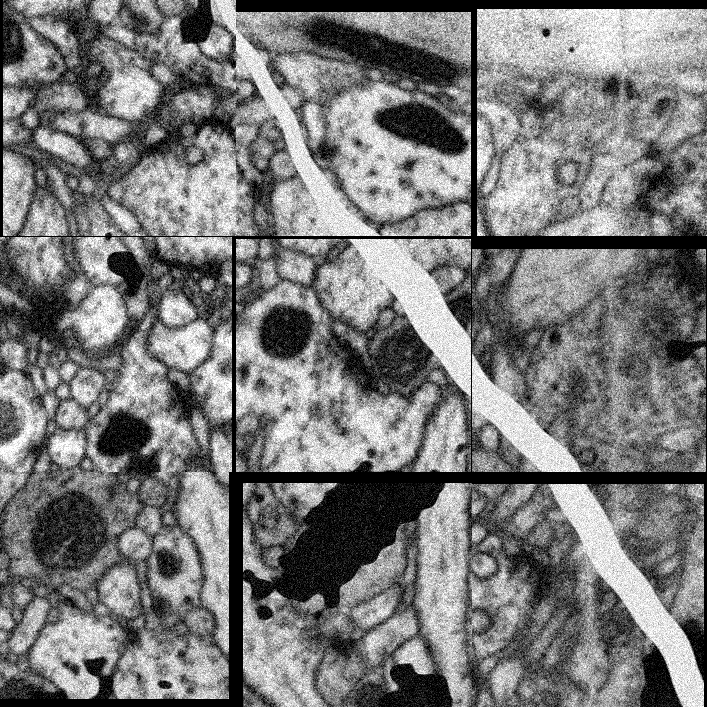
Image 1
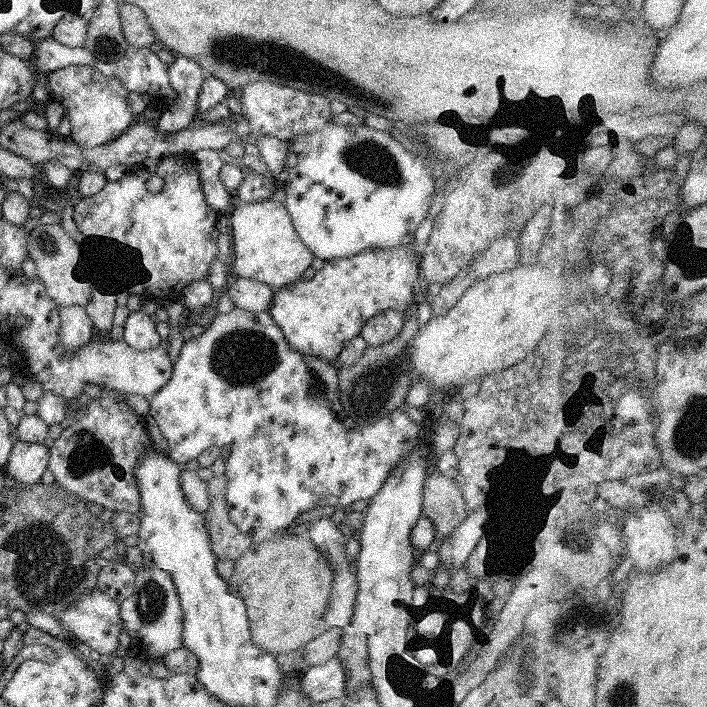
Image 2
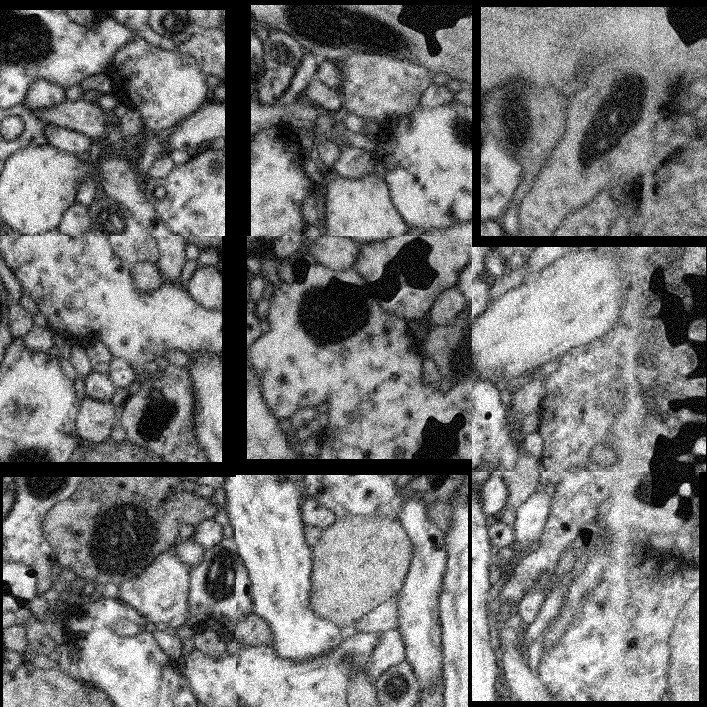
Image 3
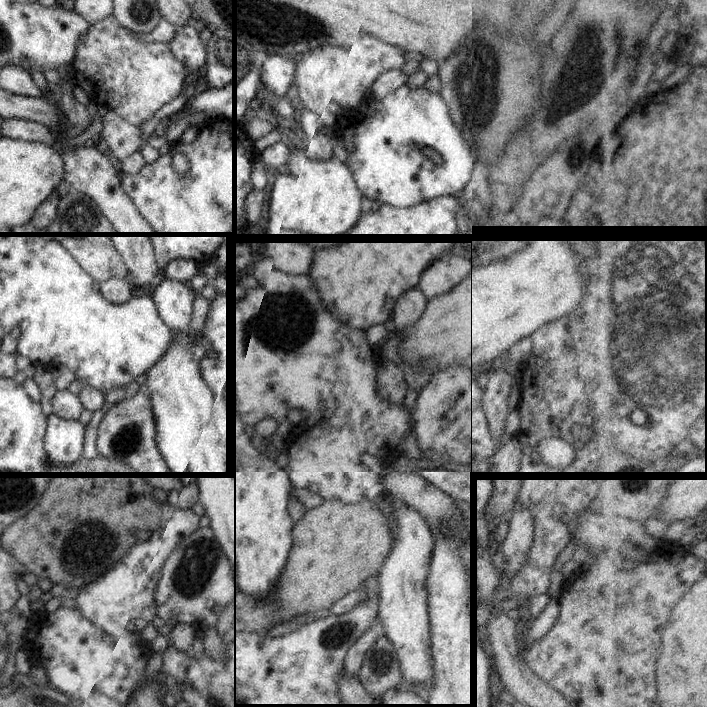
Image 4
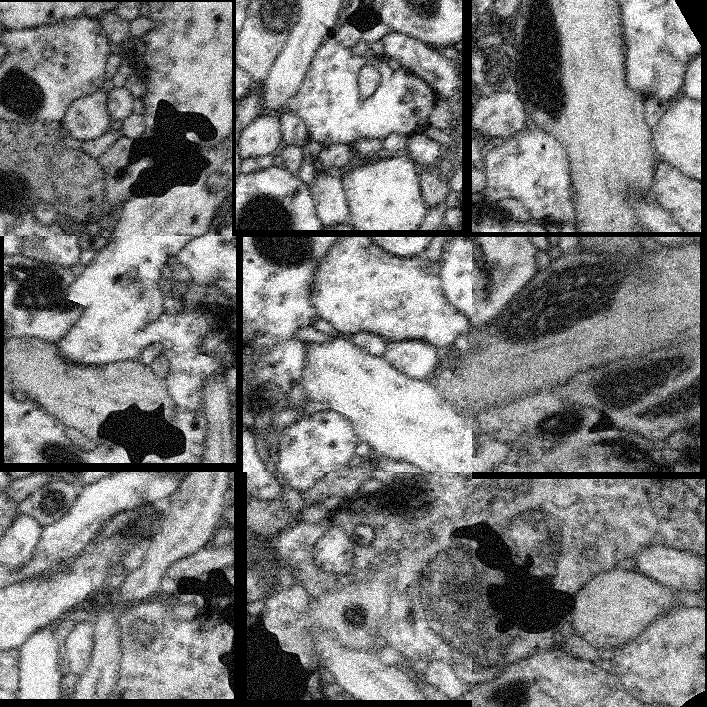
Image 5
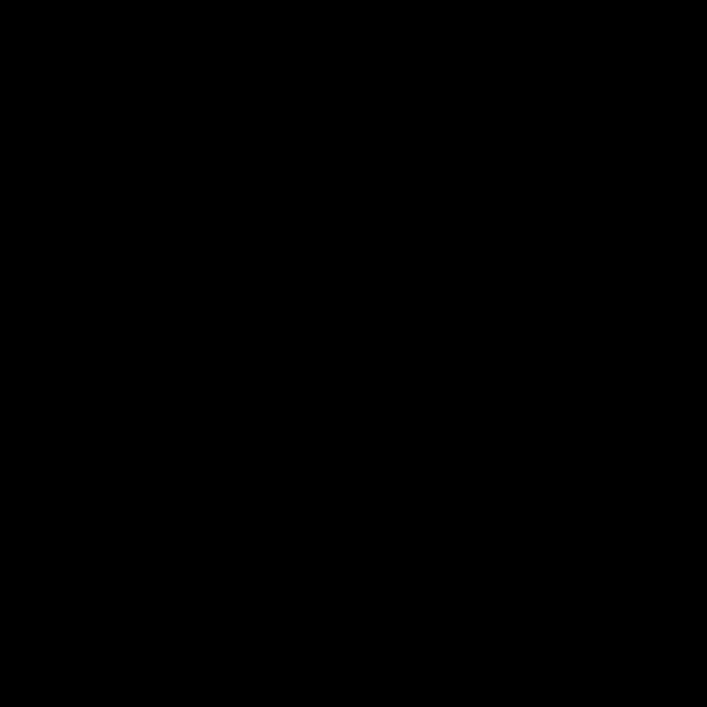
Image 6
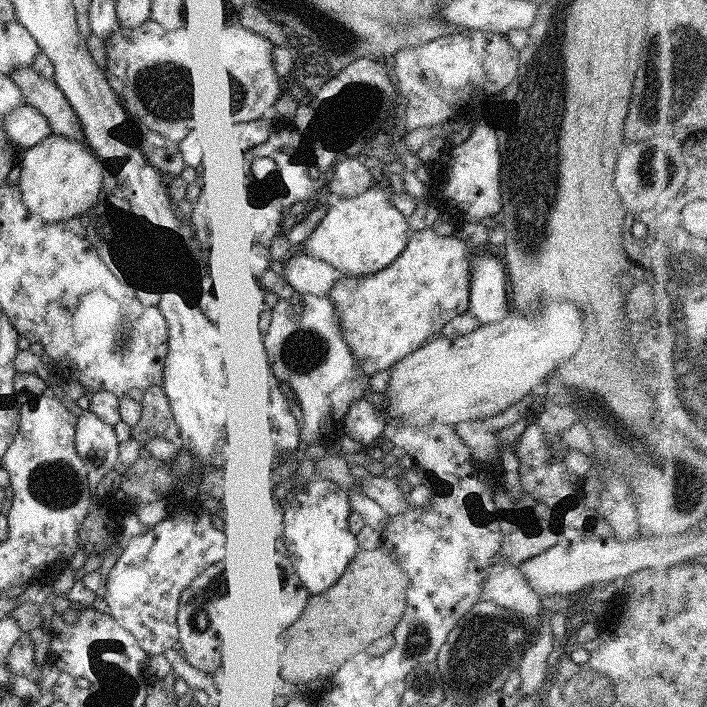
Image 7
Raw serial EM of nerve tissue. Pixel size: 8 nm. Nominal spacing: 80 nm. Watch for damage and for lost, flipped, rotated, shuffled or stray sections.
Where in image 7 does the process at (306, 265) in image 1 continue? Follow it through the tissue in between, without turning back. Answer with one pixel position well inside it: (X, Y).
(305, 275)

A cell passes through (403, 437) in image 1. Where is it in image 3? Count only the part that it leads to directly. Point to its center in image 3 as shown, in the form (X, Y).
(328, 342)

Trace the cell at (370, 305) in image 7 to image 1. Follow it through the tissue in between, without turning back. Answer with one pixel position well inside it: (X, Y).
(353, 288)

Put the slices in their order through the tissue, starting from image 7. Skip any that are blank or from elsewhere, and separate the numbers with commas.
7, 5, 4, 3, 2, 1

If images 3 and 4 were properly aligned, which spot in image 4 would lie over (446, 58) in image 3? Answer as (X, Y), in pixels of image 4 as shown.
(399, 35)

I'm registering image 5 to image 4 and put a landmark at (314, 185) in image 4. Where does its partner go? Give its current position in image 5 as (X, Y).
(397, 197)

